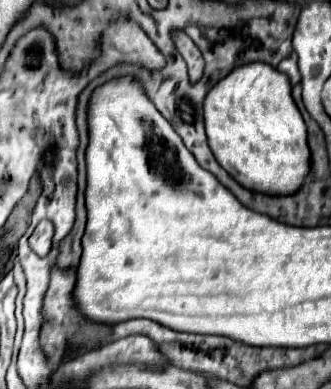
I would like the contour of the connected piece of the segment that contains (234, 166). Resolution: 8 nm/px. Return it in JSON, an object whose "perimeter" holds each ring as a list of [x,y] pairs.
{"perimeter":[[[251,62],[231,70],[203,102],[207,142],[217,162],[245,188],[293,194],[309,172],[307,128],[291,96],[291,82],[273,66]]]}

